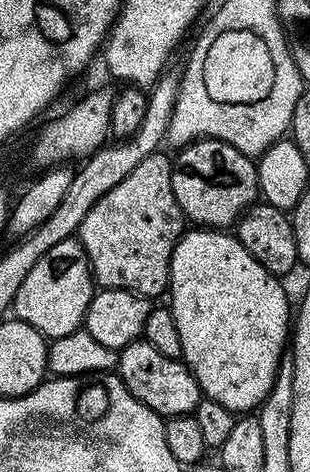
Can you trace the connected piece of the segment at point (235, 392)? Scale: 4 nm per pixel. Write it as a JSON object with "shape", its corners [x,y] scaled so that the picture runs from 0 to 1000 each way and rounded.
{"shape":[[[610,483],[571,506],[545,561],[539,623],[558,629],[552,655],[565,695],[577,695],[584,758],[629,797],[652,837],[719,856],[719,864],[826,871],[881,820],[894,769],[939,716],[939,648],[932,657],[932,631],[906,597],[897,583],[861,576],[771,506],[726,487]]]}

